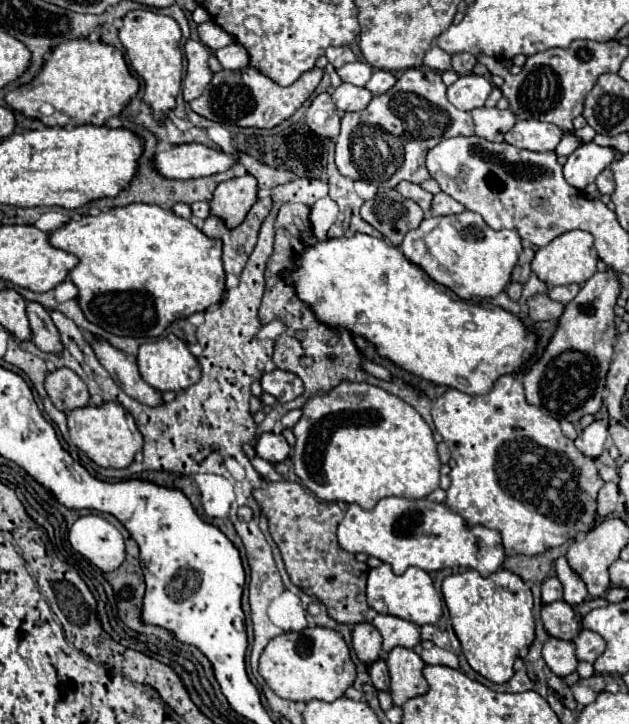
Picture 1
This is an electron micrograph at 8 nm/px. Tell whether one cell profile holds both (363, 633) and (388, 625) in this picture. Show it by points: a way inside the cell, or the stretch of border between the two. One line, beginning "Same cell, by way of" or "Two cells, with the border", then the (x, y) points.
Two cells, with the border (372, 622), (372, 624), (374, 624), (374, 626), (376, 626), (376, 628), (380, 631), (380, 634), (383, 638), (383, 646), (381, 651), (382, 656)

